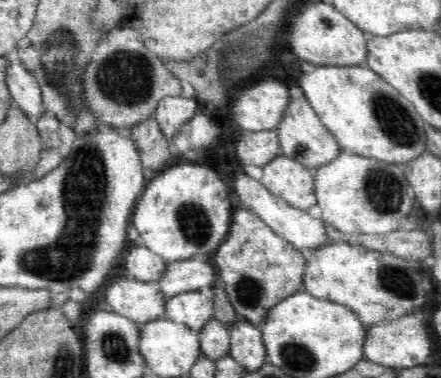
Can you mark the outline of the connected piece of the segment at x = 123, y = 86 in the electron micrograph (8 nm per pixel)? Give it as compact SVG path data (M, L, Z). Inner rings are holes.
M117 24L105 41L97 45L83 75L85 104L102 123L129 130L133 125L155 115L157 103L163 97L179 97L181 80L168 70L161 59L143 45L141 34L133 26Z

